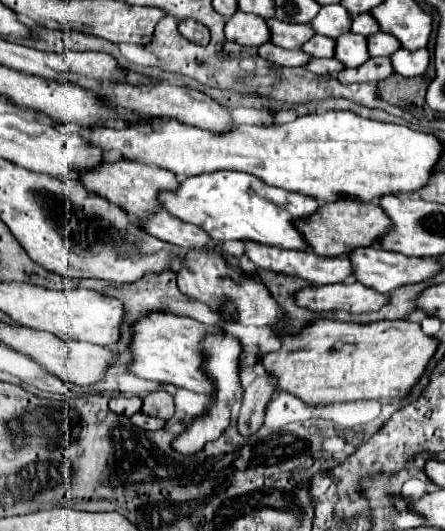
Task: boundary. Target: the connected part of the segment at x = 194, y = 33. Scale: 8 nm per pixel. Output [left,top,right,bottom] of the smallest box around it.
[179,20,209,44]

